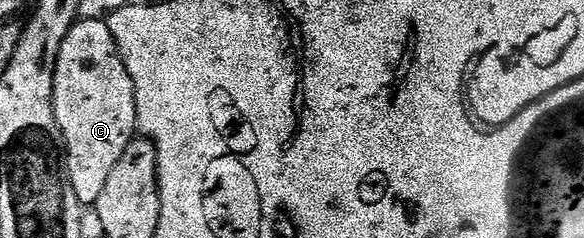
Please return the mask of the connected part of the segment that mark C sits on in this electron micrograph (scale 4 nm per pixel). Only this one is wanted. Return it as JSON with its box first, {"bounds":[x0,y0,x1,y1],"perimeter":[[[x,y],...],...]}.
{"bounds":[53,18,138,208],"perimeter":[[[78,18],[71,33],[67,33],[55,65],[53,108],[71,189],[75,189],[82,208],[92,208],[107,186],[111,169],[115,169],[119,157],[123,157],[127,145],[138,134],[131,73],[127,73],[115,37],[111,37],[111,29],[104,21]]]}

